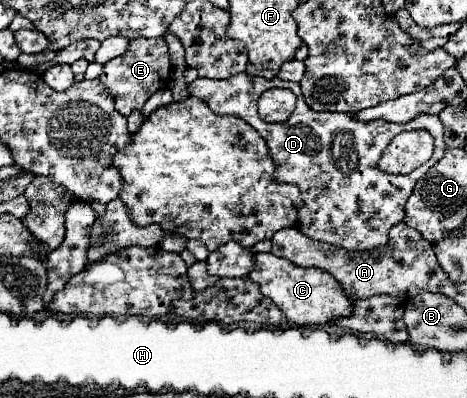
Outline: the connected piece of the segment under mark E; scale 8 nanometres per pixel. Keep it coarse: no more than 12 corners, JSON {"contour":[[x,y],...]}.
{"contour":[[164,38],[130,40],[102,84],[128,116],[170,82]]}

